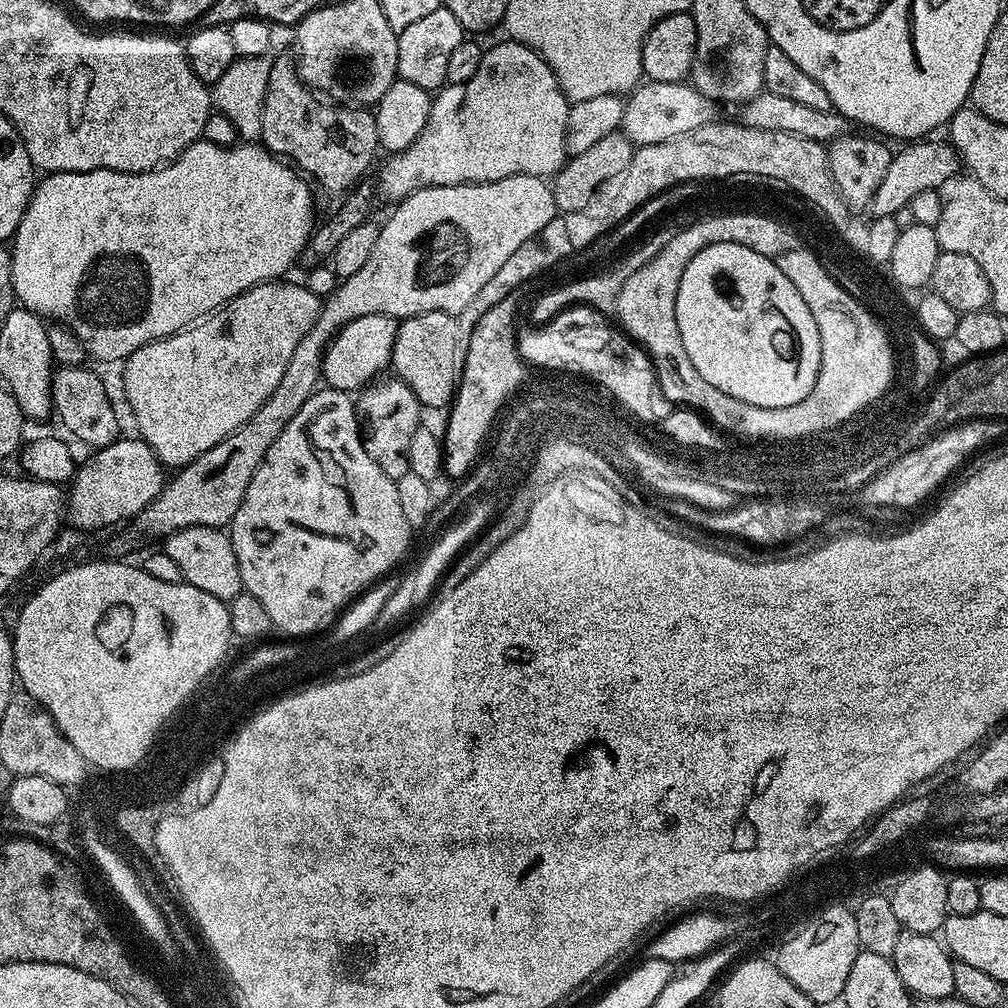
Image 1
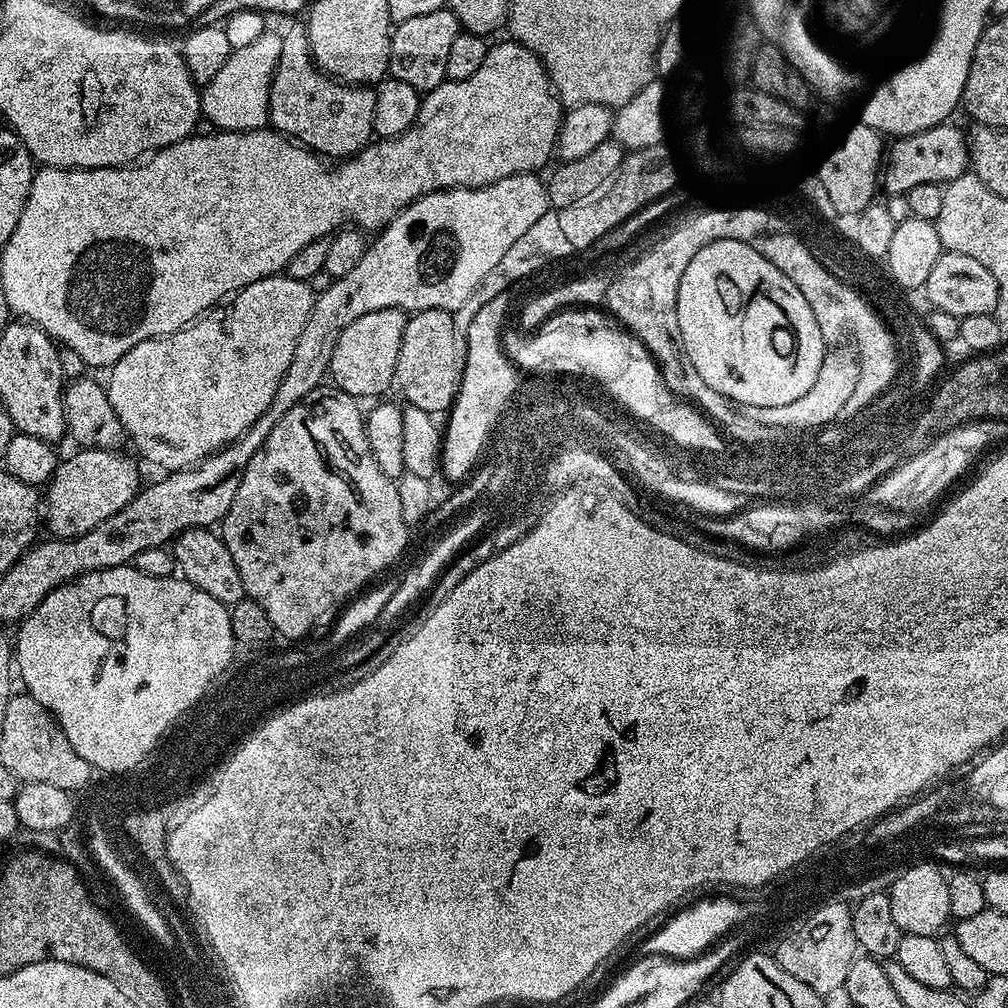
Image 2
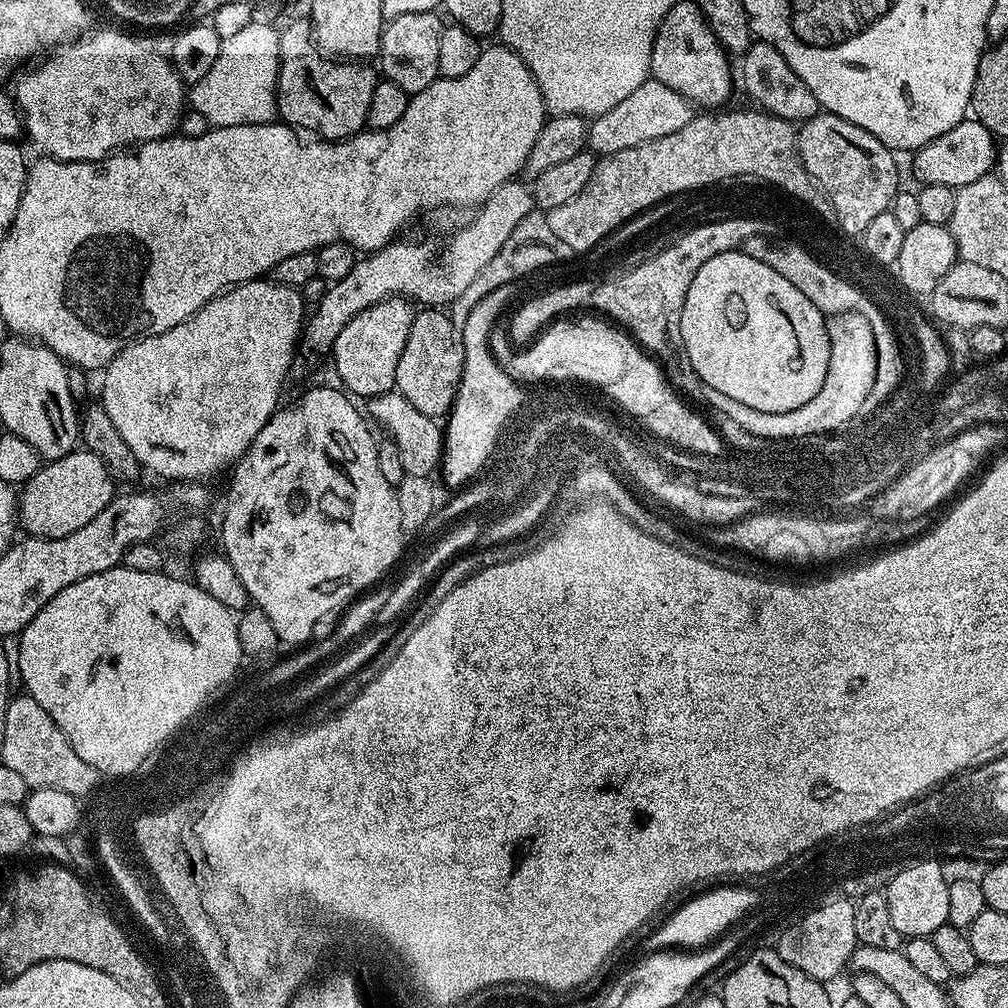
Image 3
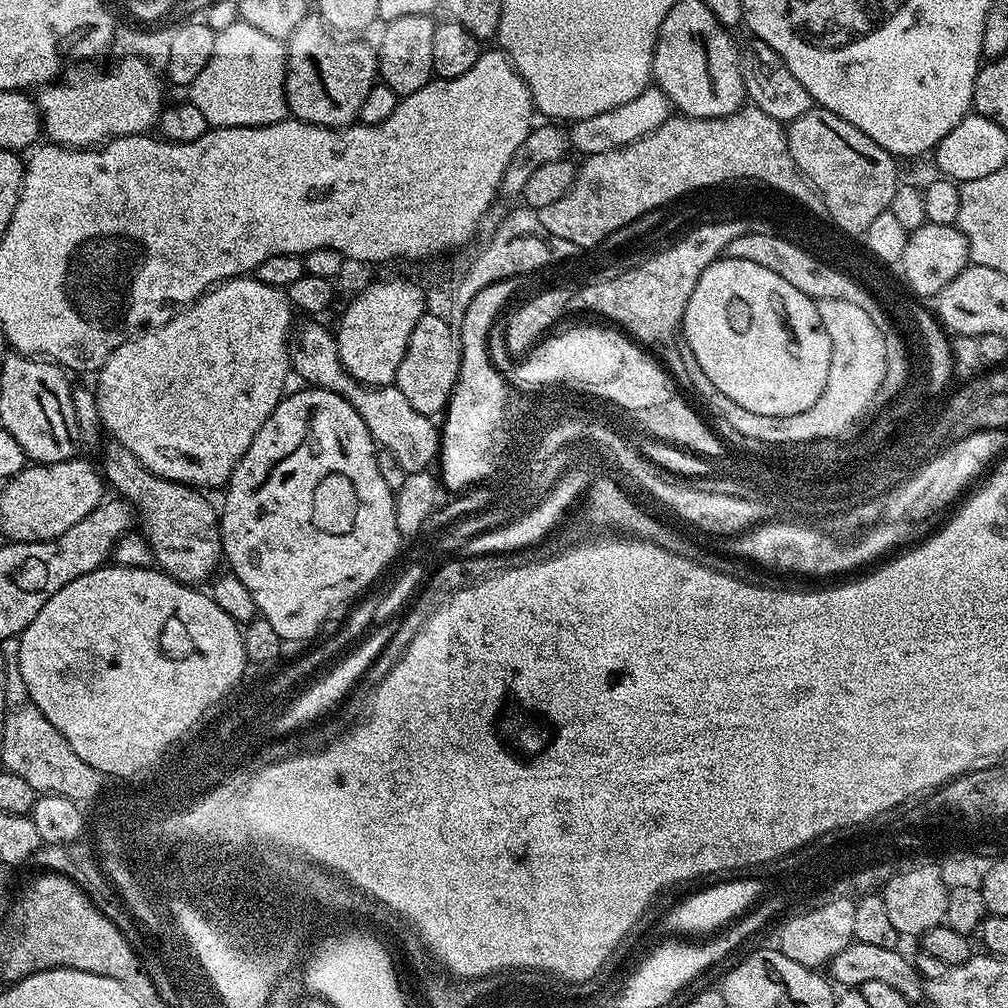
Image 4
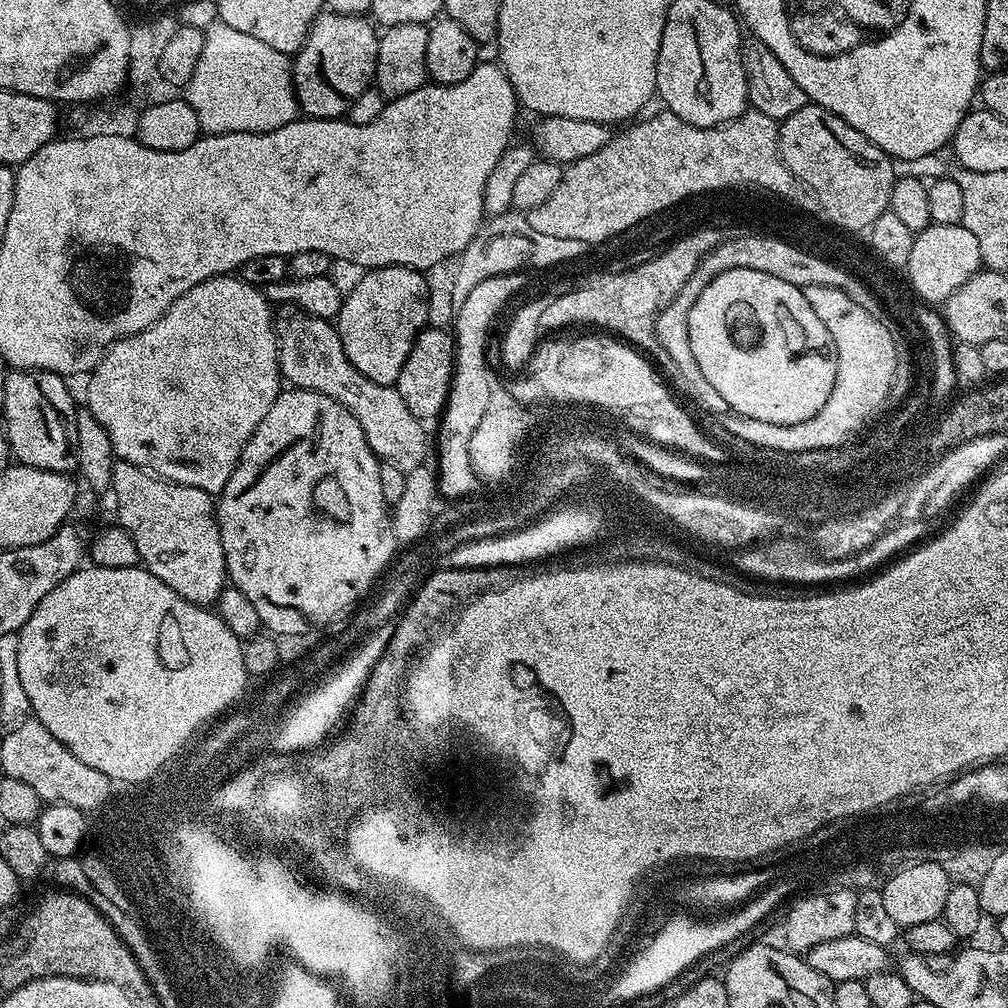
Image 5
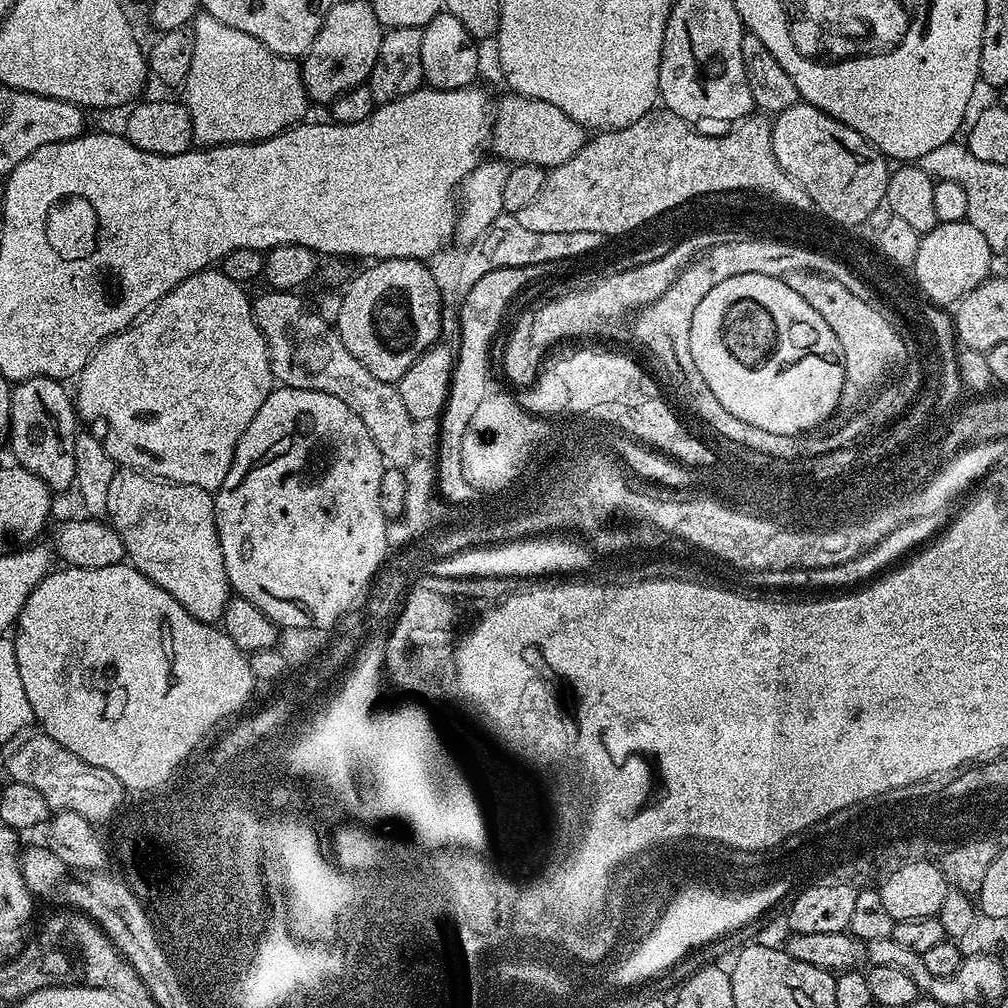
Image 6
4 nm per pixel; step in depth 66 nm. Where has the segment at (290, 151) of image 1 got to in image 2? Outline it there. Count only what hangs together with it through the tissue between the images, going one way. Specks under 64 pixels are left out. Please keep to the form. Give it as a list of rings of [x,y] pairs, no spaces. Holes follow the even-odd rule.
[[[303,23],[296,24],[288,33],[283,33],[280,41],[282,50],[270,82],[268,124],[280,135],[299,142],[303,147],[324,158],[329,158],[328,156],[347,158],[355,156],[363,148],[368,147],[374,136],[372,127],[374,126],[375,91],[368,86],[342,84],[339,80],[333,80],[327,72],[317,68],[312,52],[308,48],[308,33]]]

